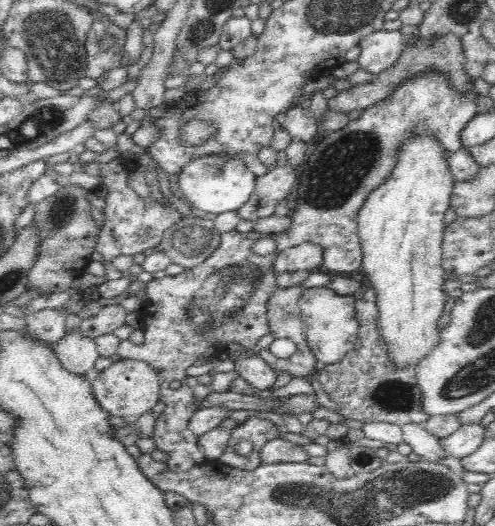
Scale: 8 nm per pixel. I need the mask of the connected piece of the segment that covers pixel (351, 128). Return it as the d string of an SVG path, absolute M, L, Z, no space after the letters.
M429 72L427 76L419 76L401 84L391 98L363 111L358 120L348 123L342 130L323 134L323 140L316 144L317 147L306 158L303 168L298 172L298 199L294 210L289 214L289 228L285 232L272 235L277 241L277 250L282 251L301 242L312 242L323 247L324 264L331 273L347 276L350 272L361 272L363 253L357 228L361 207L373 192L379 190L391 178L393 170L397 168L401 147L409 139L419 135L437 139L437 145L441 145L445 160L461 150L461 133L469 122L478 116L474 96L474 92L467 92L465 96L456 94L447 78L436 72Z

